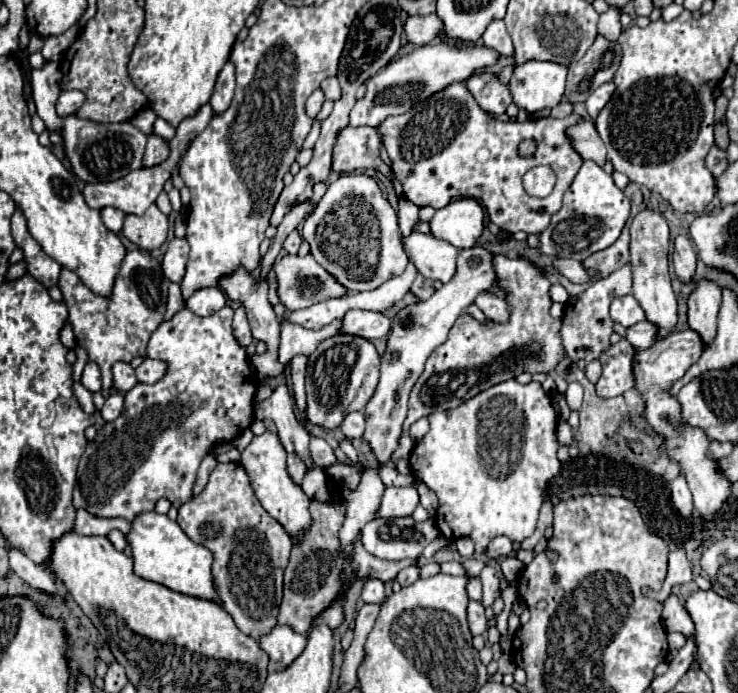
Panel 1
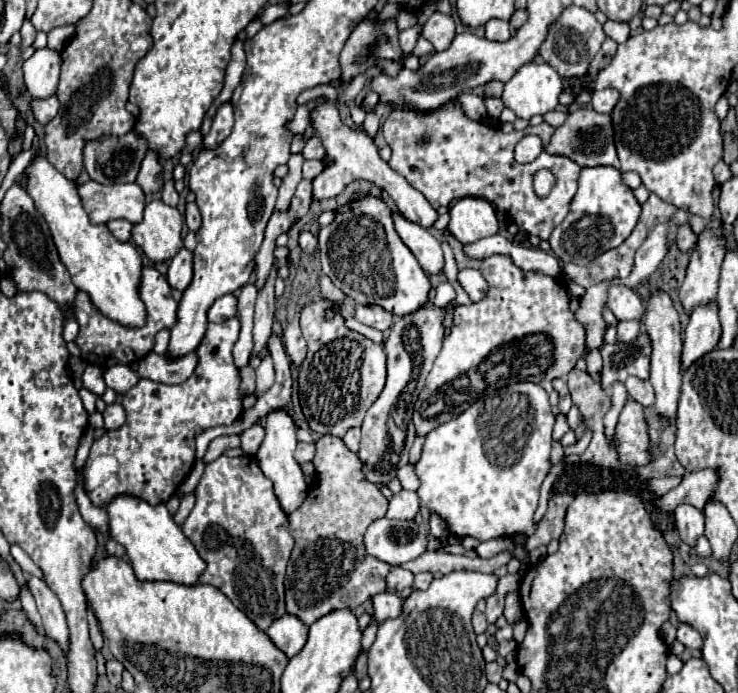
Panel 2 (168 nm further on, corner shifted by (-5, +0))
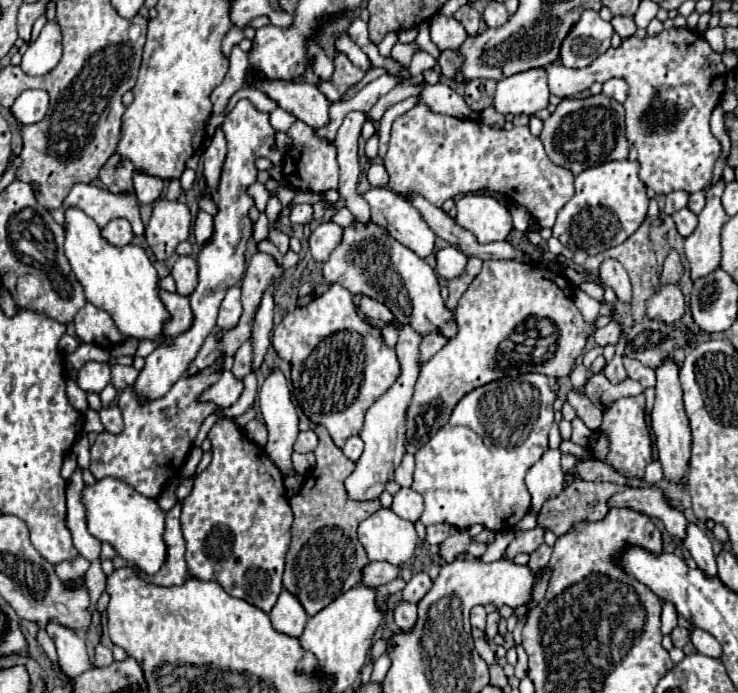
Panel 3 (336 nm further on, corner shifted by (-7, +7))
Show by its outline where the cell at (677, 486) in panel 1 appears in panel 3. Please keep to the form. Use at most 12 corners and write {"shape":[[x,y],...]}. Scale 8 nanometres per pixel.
{"shape":[[687,526],[685,548],[707,578],[717,576],[705,530]]}

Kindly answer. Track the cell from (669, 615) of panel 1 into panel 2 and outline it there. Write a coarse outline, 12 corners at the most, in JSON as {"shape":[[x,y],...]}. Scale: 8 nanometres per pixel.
{"shape":[[679,623],[677,639],[689,649],[701,649],[701,635]]}

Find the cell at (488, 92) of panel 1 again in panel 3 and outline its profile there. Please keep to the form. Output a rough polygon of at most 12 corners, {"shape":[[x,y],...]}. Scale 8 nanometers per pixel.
{"shape":[[493,106],[481,112],[481,120],[491,128],[503,128],[505,116]]}

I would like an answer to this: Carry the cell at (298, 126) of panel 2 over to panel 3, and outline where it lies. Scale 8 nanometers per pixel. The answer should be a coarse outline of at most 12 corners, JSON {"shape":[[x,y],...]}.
{"shape":[[283,108],[269,114],[269,124],[275,130],[287,130],[295,116]]}

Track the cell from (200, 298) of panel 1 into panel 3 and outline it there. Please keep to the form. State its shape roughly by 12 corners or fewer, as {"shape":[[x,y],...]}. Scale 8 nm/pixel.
{"shape":[[239,286],[227,290],[219,308],[217,326],[231,330],[241,318]]}

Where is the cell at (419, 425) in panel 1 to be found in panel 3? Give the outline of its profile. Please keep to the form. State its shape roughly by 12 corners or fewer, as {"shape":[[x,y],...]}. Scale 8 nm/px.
{"shape":[[405,454],[395,470],[401,488],[413,484],[415,458]]}

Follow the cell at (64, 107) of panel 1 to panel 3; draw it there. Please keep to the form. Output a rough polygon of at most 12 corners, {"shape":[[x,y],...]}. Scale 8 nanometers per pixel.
{"shape":[[25,90],[11,106],[21,124],[43,120],[49,94]]}

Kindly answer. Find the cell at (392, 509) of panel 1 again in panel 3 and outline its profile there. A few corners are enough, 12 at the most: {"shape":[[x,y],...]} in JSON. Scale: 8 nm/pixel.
{"shape":[[401,488],[391,510],[409,522],[423,512],[423,498],[411,488]]}

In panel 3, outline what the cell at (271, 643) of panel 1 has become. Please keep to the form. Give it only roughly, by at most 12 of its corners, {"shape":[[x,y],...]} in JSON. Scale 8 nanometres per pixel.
{"shape":[[281,590],[269,612],[273,628],[301,636],[307,614],[301,602]]}

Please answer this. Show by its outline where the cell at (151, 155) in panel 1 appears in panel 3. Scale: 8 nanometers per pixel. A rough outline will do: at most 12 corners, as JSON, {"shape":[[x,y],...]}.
{"shape":[[135,172],[137,202],[157,202],[163,180]]}

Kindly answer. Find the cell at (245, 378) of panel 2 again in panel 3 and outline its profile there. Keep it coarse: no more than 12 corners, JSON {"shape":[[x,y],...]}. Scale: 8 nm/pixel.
{"shape":[[229,370],[201,394],[201,402],[231,406],[243,382]]}

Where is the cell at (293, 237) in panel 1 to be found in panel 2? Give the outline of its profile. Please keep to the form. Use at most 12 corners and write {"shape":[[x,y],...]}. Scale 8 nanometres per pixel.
{"shape":[[303,231],[299,235],[299,247],[307,253],[317,249],[317,239]]}

